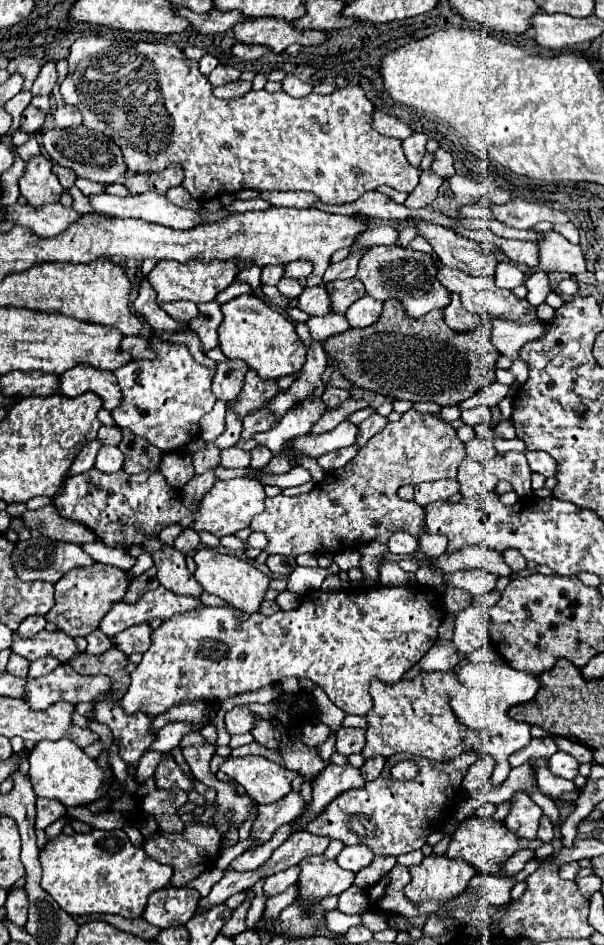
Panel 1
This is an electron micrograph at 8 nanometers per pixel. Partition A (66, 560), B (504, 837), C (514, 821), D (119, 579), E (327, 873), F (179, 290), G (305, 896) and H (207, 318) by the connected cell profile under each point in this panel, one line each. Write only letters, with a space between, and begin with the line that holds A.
A
B
C
D
E G
F
H

